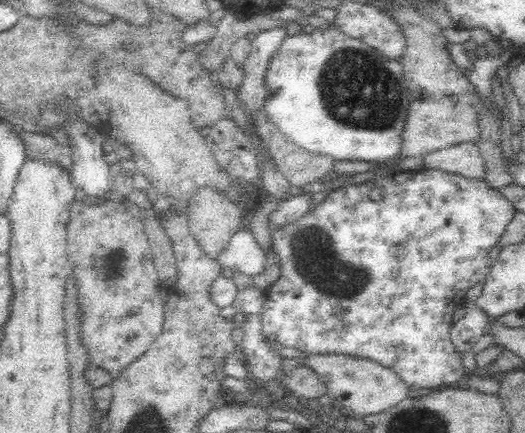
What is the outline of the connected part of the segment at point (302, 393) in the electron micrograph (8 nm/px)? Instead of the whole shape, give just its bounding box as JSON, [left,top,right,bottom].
[281,365,327,400]

